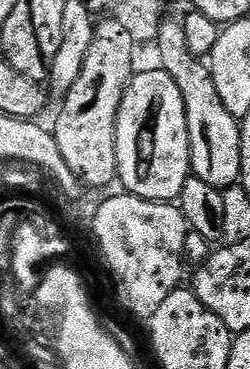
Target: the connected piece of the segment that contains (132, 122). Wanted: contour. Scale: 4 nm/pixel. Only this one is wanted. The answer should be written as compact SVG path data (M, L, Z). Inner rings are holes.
M161 67L136 72L127 84L115 124L115 150L117 151L117 177L126 192L150 201L174 202L181 195L187 178L192 176L187 108L181 95L181 87Z

